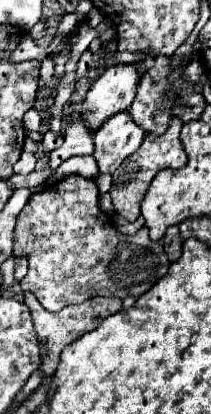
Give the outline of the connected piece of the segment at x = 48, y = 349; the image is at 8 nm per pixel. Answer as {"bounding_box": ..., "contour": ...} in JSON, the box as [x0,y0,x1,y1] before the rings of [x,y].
{"bounding_box":[24,292,122,378],"contour":[[[26,292],[24,294],[24,304],[30,308],[32,318],[34,318],[34,326],[36,326],[36,334],[38,334],[38,344],[40,344],[40,358],[42,358],[42,366],[40,372],[44,378],[52,376],[56,372],[56,366],[60,362],[60,352],[64,350],[64,346],[72,344],[74,340],[78,340],[80,336],[84,336],[86,332],[94,330],[106,316],[116,314],[122,310],[122,300],[118,298],[94,298],[94,300],[86,300],[82,304],[74,304],[74,306],[66,306],[60,312],[46,312],[34,294]]]}

